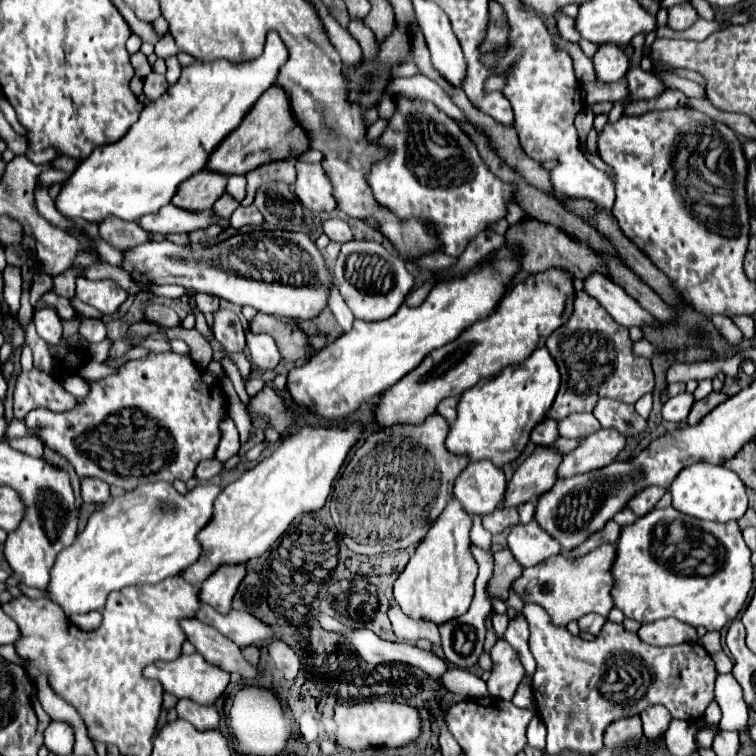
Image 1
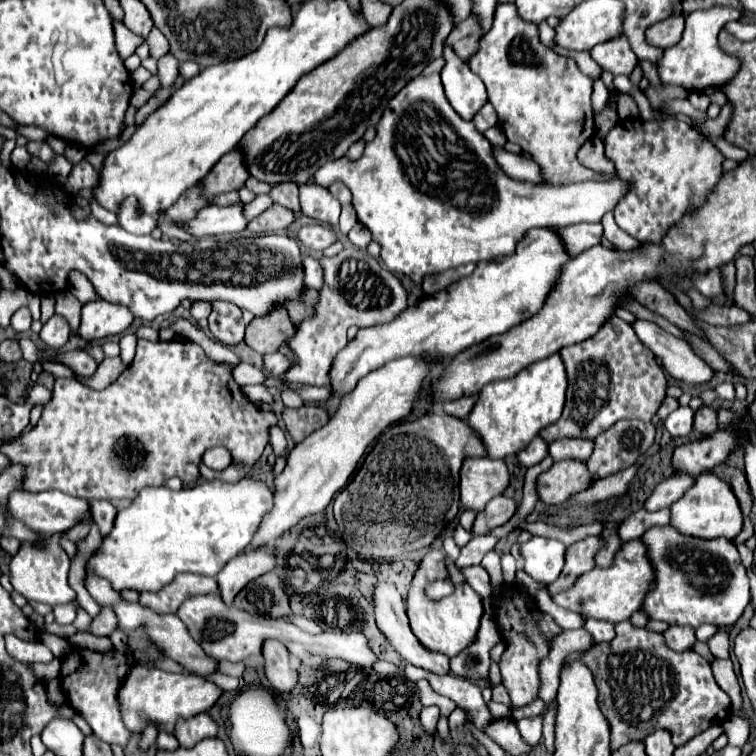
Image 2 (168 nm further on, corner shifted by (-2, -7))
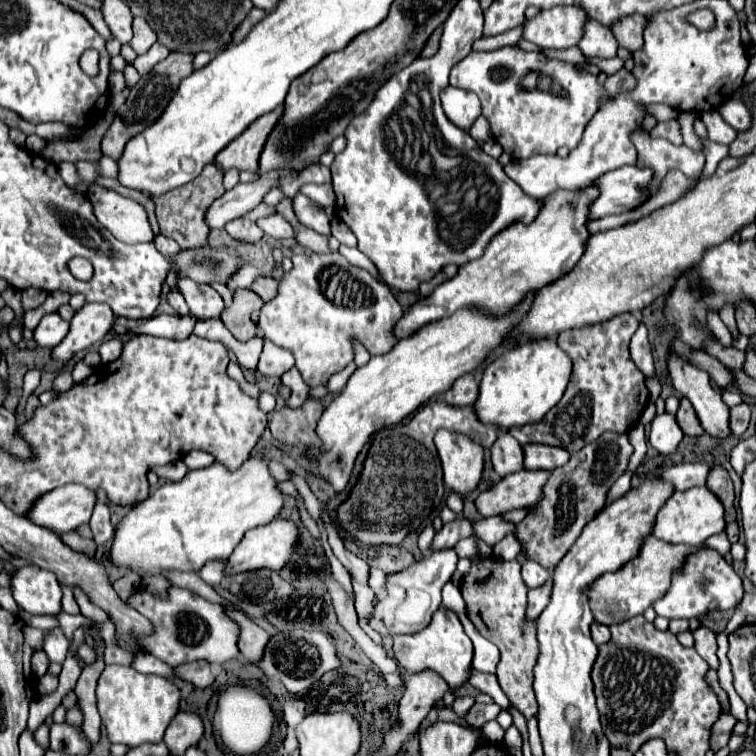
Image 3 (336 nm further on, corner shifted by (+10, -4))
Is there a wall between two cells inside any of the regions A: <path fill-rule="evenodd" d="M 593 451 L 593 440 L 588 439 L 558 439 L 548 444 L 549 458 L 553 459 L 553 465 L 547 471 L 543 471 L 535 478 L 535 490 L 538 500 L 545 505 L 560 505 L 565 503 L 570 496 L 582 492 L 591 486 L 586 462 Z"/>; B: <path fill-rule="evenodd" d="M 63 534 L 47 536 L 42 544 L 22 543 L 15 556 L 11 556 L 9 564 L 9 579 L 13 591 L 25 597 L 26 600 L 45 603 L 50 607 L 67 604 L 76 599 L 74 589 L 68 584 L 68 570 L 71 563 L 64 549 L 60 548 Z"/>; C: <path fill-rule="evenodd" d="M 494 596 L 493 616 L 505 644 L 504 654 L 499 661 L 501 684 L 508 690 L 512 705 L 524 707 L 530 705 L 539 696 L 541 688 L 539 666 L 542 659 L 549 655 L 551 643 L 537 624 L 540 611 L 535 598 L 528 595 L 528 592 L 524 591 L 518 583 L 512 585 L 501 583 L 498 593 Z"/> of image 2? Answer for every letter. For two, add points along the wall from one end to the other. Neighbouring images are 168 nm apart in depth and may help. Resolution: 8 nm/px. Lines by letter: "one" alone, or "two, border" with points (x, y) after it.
A: two, border (553, 462), (574, 458), (585, 462)
B: one
C: one

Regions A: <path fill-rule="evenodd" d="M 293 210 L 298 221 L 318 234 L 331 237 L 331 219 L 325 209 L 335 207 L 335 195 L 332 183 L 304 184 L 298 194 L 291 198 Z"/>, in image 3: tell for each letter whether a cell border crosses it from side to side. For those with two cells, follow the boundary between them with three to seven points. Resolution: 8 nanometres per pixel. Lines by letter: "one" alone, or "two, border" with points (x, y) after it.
A: two, border (298, 191), (312, 199), (325, 208)

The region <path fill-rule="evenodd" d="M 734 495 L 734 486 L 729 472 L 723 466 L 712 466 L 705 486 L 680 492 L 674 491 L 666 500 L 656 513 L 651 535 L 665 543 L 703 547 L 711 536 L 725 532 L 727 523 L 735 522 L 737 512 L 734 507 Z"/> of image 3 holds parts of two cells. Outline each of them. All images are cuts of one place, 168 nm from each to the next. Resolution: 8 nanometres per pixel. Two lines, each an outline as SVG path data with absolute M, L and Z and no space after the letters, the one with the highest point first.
M720 465L710 467L705 486L723 504L723 508L725 509L725 522L735 522L737 518L736 508L734 507L735 494L729 472Z
M701 486L680 492L674 491L656 513L651 535L665 543L703 547L711 536L725 532L726 525L723 504L708 487Z

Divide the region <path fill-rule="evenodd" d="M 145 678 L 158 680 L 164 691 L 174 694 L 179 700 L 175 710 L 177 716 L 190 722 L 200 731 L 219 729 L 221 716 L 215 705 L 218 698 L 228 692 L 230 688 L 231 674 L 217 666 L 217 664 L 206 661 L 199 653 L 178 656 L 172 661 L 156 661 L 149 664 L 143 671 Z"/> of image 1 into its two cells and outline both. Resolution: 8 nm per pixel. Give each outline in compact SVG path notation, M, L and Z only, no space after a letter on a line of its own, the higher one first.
M199 653L178 656L172 661L156 661L149 664L143 671L145 678L158 680L164 691L174 694L178 699L188 698L198 704L215 704L230 688L231 674L217 666L217 664L206 661Z
M188 698L178 700L175 710L177 716L190 722L196 729L200 731L219 729L221 716L215 704L198 704Z

